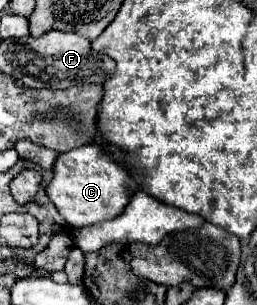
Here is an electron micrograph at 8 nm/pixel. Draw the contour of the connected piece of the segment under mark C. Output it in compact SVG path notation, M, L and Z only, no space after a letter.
M83 145L61 153L55 167L55 177L47 187L49 199L71 227L85 227L119 217L133 197L133 191L137 191L135 179L129 177L129 173L99 145Z

